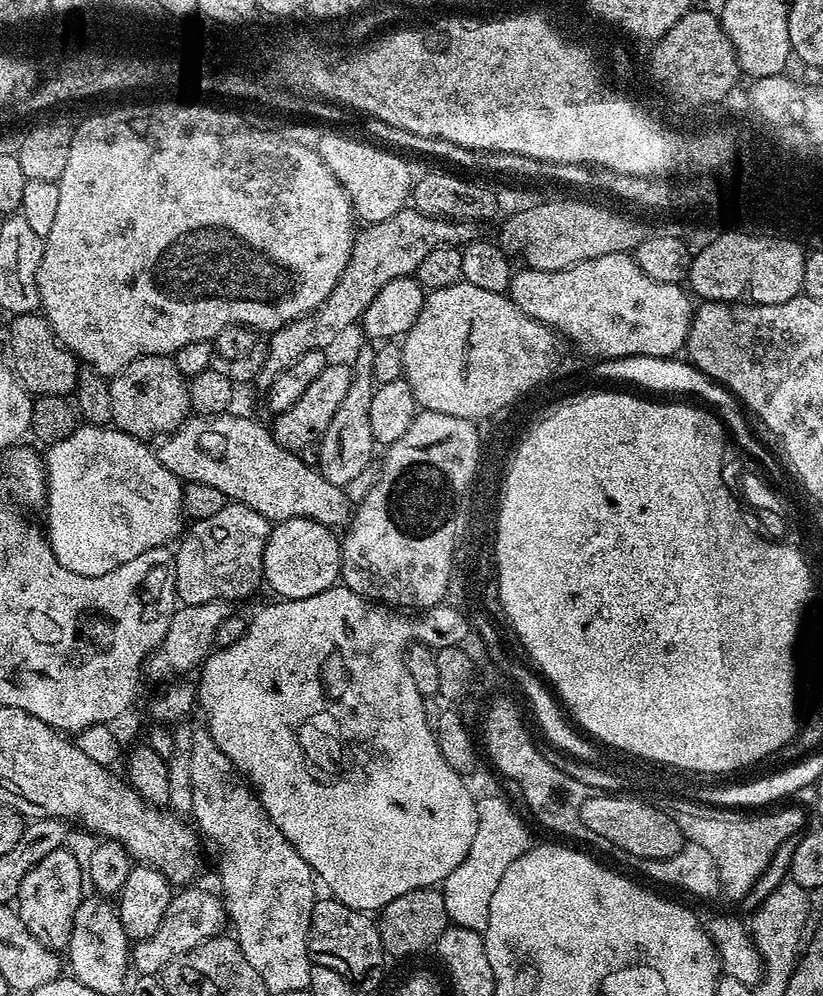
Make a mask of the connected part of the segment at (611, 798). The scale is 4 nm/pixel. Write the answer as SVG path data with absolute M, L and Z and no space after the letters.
M592 794L581 807L584 823L600 836L601 841L612 842L626 854L642 858L668 859L678 854L686 843L675 815L631 794Z

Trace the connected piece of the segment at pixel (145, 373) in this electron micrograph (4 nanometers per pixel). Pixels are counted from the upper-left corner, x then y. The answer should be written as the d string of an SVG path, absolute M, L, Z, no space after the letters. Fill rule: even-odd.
M143 356L129 364L110 380L110 406L112 407L112 424L120 431L145 442L151 436L163 438L169 432L175 432L190 416L188 403L188 380L178 370L172 356Z

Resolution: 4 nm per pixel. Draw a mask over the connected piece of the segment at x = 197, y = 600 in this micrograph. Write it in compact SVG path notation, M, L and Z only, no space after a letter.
M228 502L222 510L218 510L218 514L197 520L191 527L189 532L187 529L183 533L179 541L180 549L177 547L174 552L174 591L181 605L205 604L215 600L229 602L244 600L256 587L261 587L264 578L264 551L267 550L270 522L262 518L258 510L250 510L250 506L245 504Z

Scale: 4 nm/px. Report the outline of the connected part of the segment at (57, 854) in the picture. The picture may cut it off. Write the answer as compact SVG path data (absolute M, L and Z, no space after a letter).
M64 846L46 854L26 878L22 878L22 886L18 886L18 894L14 901L15 911L20 913L22 922L34 938L38 938L53 950L64 950L68 947L68 939L74 926L74 914L81 900L85 899L86 873L78 866L74 854Z

